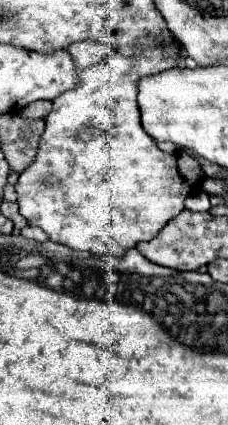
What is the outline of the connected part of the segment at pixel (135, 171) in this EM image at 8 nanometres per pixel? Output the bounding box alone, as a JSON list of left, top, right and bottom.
[16,37,202,257]

